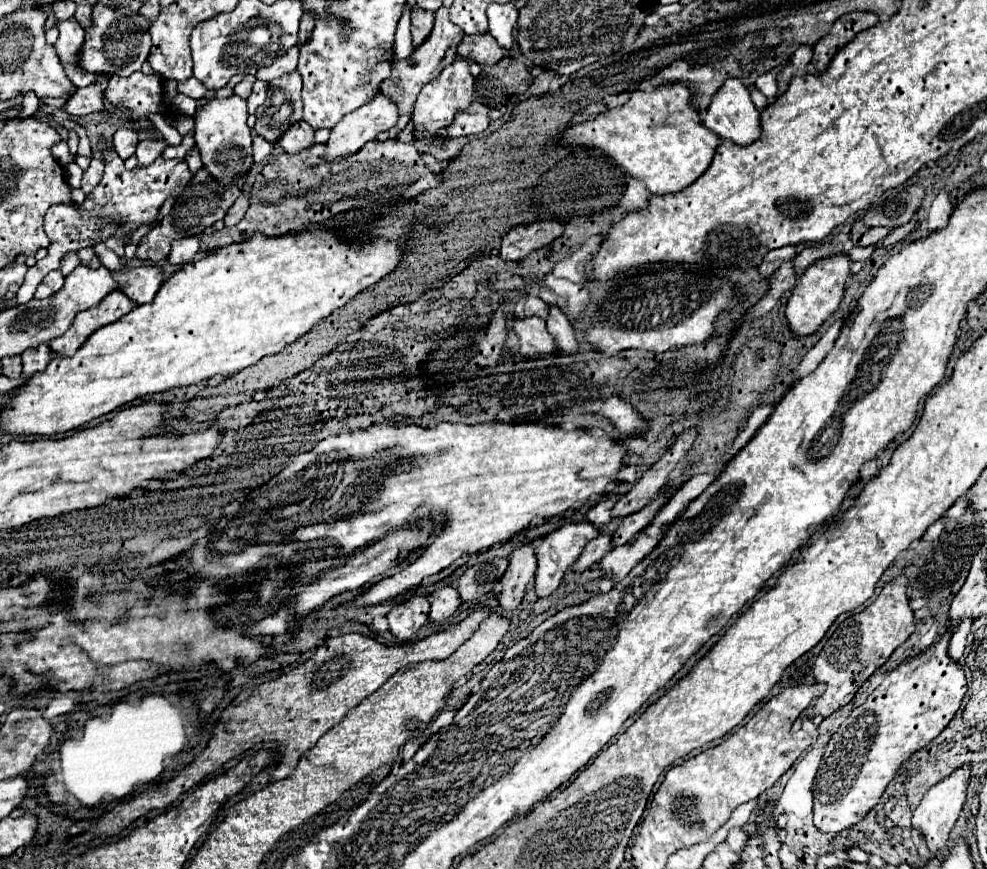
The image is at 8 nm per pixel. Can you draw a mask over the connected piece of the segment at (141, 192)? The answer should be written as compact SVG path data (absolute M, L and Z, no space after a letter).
M99 137L97 149L103 153L103 163L105 163L105 175L97 189L85 197L81 205L51 205L47 215L45 215L45 233L49 237L49 247L47 247L47 257L37 261L25 275L23 287L17 291L17 301L25 303L33 299L33 293L41 279L49 273L61 267L61 259L69 251L79 251L85 247L95 247L97 243L107 241L109 237L115 235L119 227L123 227L123 245L129 243L131 235L141 227L141 225L153 225L157 221L159 209L169 197L181 197L183 189L189 185L193 173L187 167L185 159L165 159L160 156L149 166L137 165L129 170L125 169L123 159L117 157L117 151L107 145L103 137Z

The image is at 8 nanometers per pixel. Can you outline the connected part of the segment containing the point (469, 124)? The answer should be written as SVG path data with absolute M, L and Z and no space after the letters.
M471 103L471 107L463 113L457 113L451 127L445 129L445 137L461 137L461 135L477 135L489 127L489 107L481 103Z

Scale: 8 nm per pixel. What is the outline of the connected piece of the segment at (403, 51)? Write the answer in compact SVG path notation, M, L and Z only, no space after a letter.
M405 5L403 17L401 17L401 21L397 25L397 33L395 33L395 59L405 59L405 57L409 57L409 53L414 51L410 30L410 17L409 5Z

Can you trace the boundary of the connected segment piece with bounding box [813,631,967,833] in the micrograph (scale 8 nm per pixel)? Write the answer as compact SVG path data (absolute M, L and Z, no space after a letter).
M947 631L925 653L887 673L867 703L855 707L835 731L813 789L813 823L819 831L839 833L865 819L909 755L929 745L955 717L967 693L967 679L947 653L949 639Z

